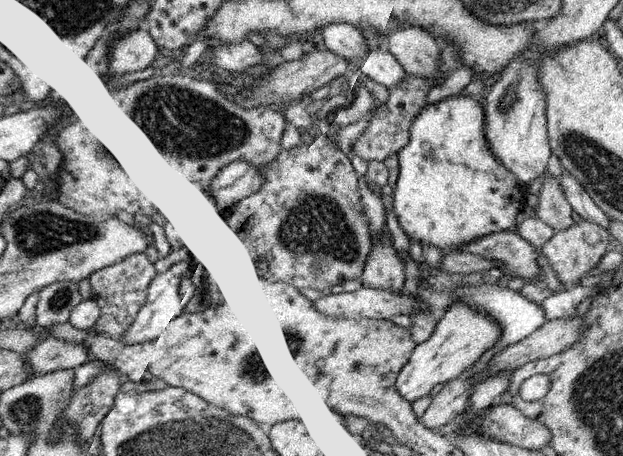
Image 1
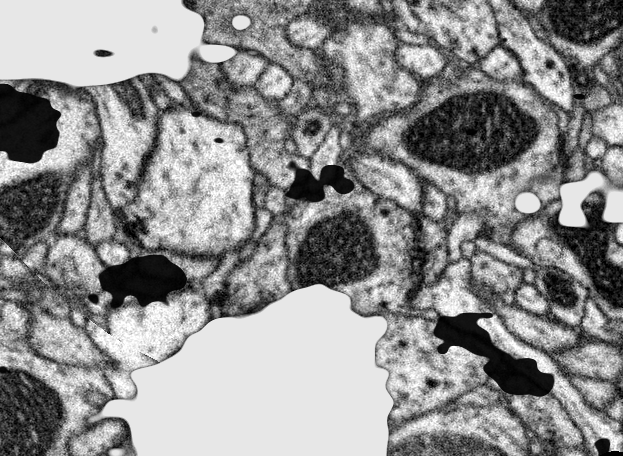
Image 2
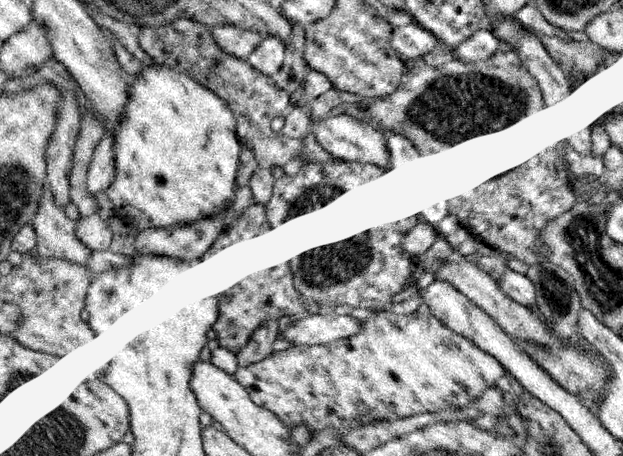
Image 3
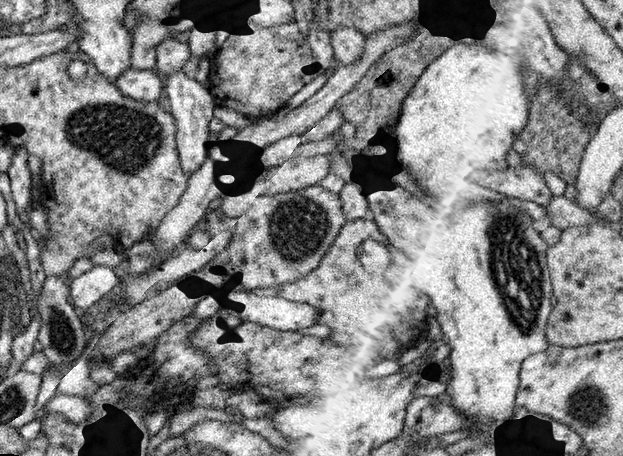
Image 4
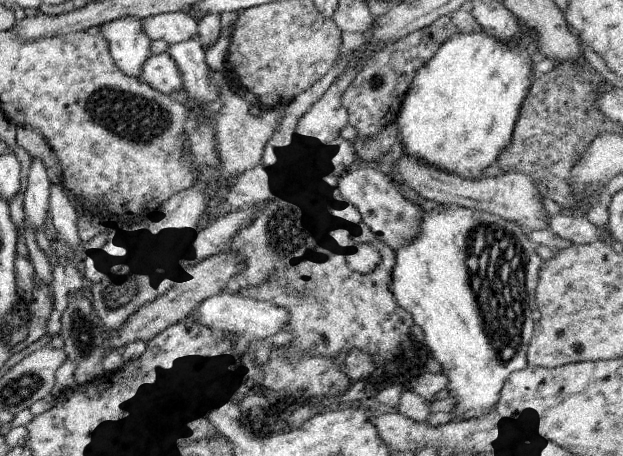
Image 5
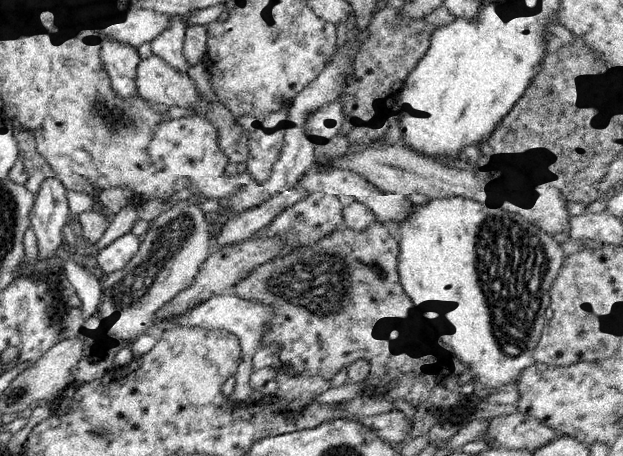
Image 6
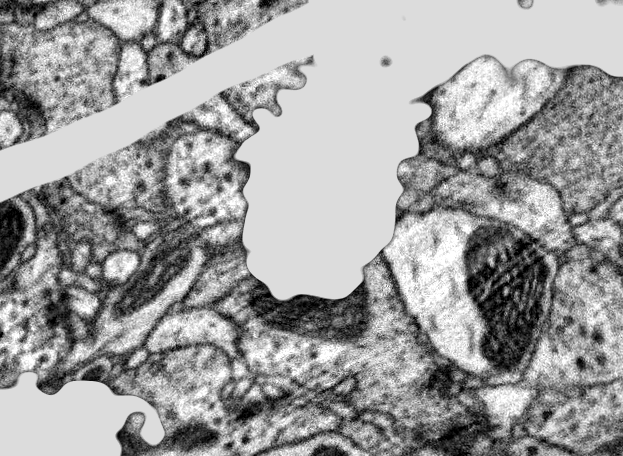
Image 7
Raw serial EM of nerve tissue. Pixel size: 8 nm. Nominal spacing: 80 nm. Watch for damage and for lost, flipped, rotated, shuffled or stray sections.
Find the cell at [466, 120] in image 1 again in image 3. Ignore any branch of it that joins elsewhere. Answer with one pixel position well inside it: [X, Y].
[178, 157]

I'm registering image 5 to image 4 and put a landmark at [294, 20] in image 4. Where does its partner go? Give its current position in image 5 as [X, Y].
[309, 2]

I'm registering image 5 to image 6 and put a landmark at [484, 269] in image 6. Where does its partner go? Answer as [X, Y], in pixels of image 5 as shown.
[472, 270]

